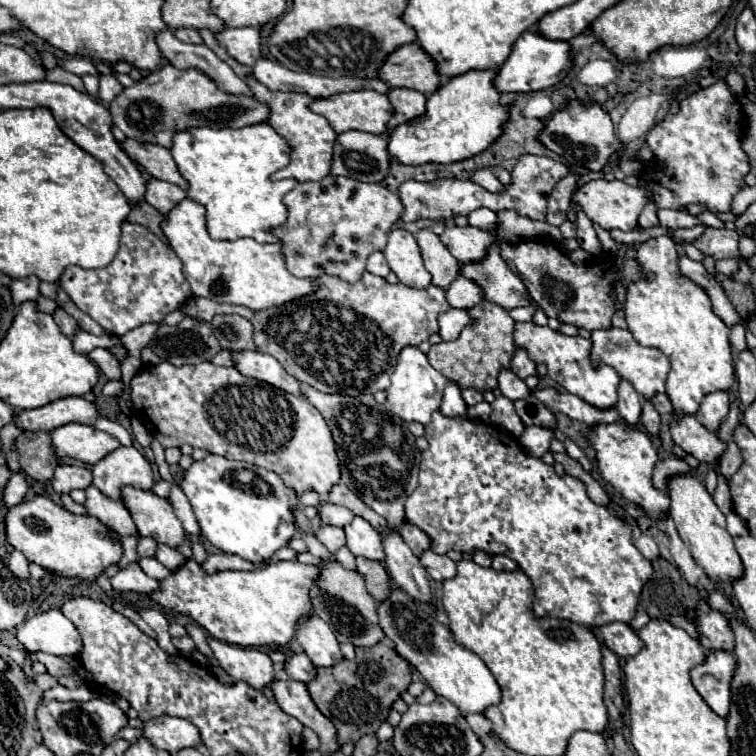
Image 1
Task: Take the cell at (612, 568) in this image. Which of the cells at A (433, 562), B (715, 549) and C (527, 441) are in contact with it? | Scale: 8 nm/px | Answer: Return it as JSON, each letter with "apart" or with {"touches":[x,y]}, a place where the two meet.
{"A":{"touches":[437,553]},"B":"apart","C":{"touches":[526,451]}}

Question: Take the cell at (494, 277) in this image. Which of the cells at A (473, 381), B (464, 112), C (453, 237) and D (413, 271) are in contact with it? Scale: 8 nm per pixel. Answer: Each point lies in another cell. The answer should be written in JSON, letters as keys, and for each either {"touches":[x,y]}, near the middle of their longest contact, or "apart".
{"A":{"touches":[497,304]},"B":"apart","C":{"touches":[482,259]},"D":"apart"}

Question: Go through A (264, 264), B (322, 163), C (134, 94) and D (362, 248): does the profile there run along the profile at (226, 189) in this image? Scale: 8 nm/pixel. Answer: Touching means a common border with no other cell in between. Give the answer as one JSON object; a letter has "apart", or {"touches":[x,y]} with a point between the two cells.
{"A":{"touches":[220,239]},"B":{"touches":[290,156]},"C":{"touches":[214,128]},"D":{"touches":[287,214]}}

